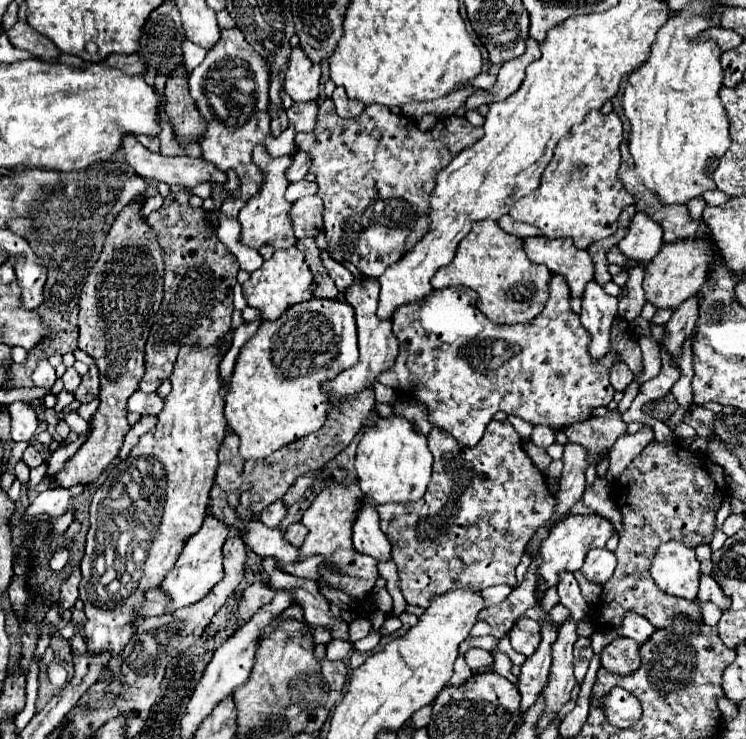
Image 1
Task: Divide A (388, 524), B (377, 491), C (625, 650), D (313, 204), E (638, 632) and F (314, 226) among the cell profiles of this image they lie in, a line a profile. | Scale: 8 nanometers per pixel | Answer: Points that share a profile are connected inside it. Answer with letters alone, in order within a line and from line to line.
A
B
C
D F
E

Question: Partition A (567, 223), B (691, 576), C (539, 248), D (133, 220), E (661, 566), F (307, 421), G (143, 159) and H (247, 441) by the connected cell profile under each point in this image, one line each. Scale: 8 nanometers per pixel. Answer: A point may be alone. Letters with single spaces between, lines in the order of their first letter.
A
B E
C
D
F H
G

